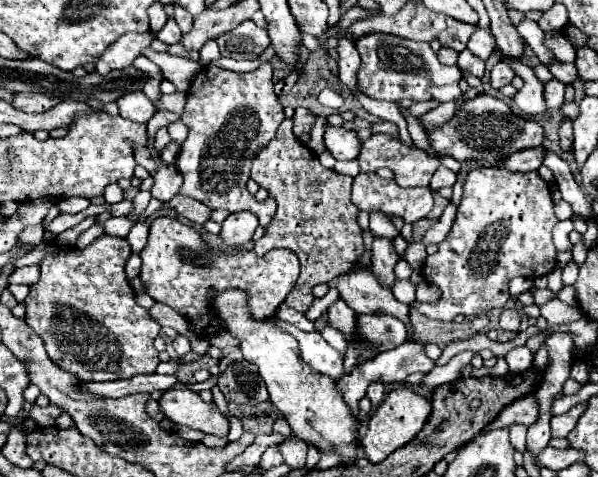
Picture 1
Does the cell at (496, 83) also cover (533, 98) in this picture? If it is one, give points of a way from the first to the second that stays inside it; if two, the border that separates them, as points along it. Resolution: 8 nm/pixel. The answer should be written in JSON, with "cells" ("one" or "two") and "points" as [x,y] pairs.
{"cells":"two","points":[[502,60],[504,62],[507,62],[509,64],[509,67],[511,67],[511,69],[516,74]]}

